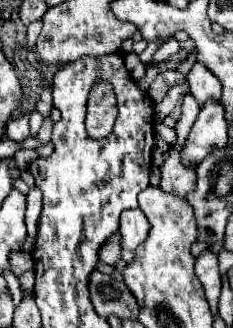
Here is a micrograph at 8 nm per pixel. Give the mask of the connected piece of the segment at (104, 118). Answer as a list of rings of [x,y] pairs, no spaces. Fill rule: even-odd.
[[[95,84],[87,102],[87,134],[89,138],[105,138],[117,118],[117,104],[111,84]]]

